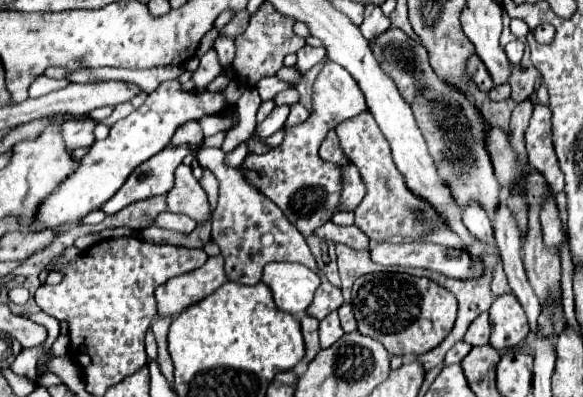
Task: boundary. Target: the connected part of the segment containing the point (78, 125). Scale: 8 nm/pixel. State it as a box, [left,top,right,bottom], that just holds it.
[61,119,95,151]

